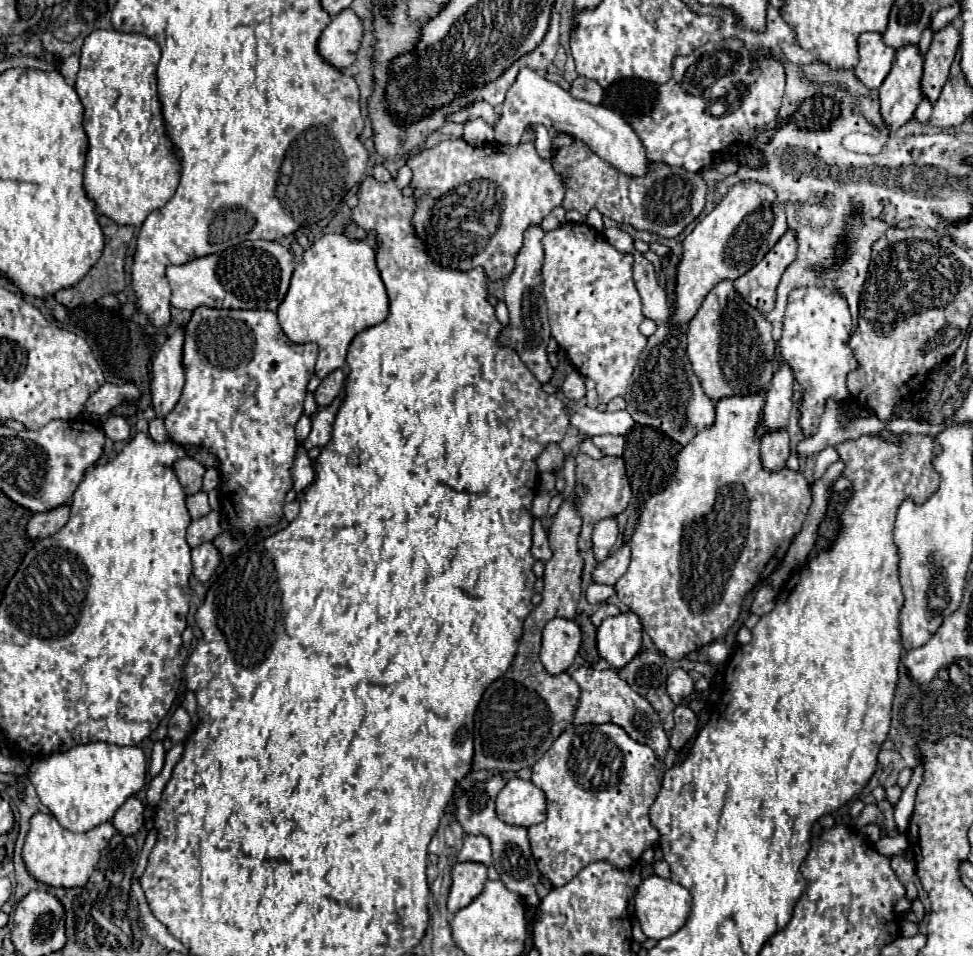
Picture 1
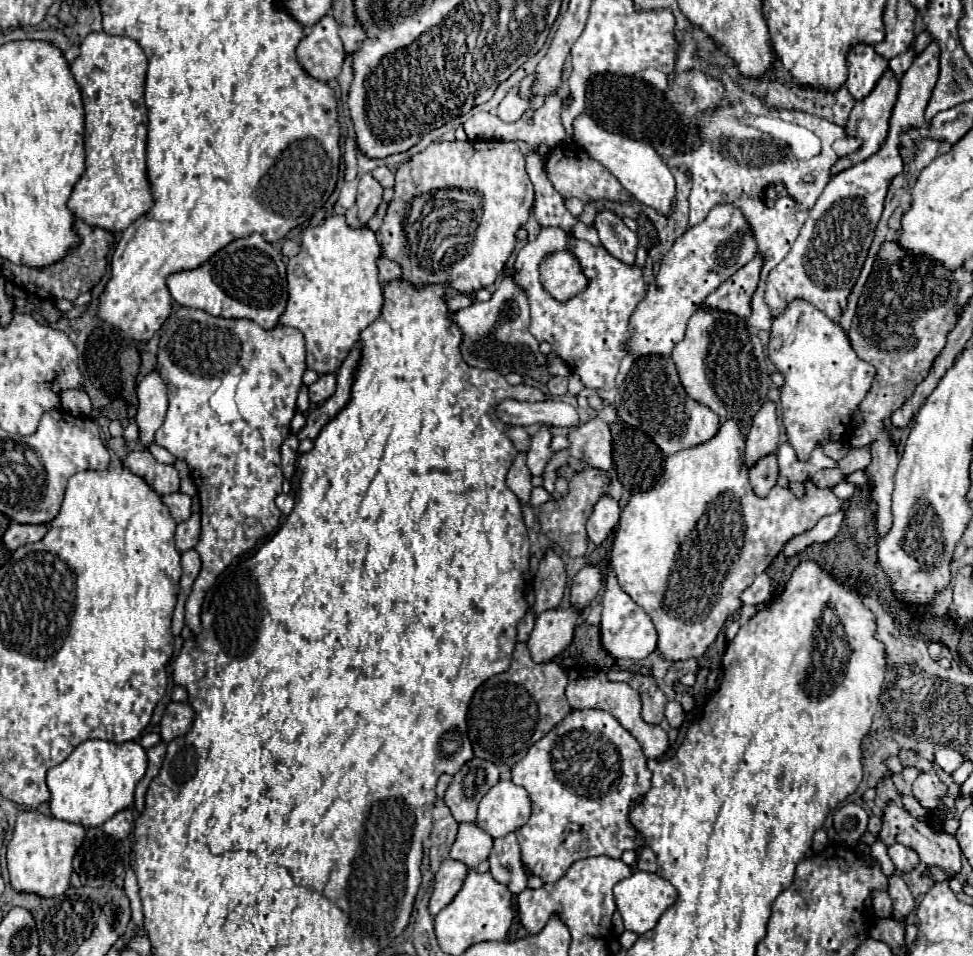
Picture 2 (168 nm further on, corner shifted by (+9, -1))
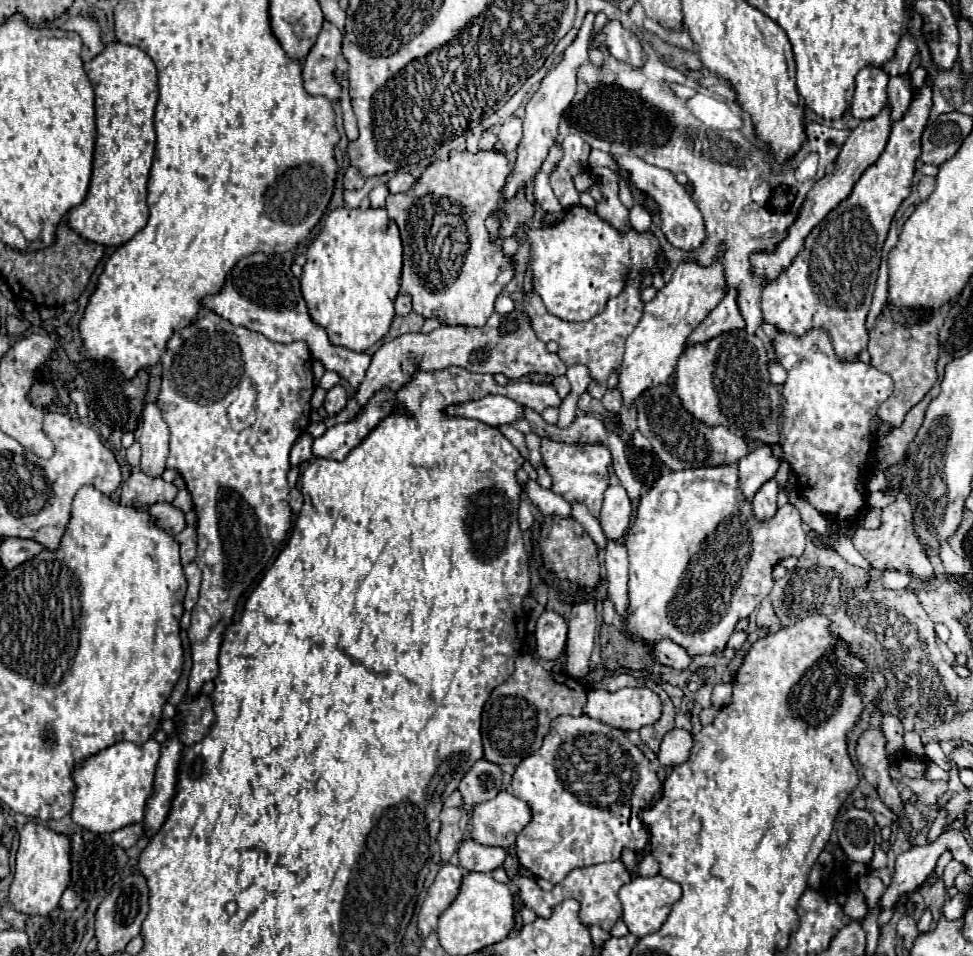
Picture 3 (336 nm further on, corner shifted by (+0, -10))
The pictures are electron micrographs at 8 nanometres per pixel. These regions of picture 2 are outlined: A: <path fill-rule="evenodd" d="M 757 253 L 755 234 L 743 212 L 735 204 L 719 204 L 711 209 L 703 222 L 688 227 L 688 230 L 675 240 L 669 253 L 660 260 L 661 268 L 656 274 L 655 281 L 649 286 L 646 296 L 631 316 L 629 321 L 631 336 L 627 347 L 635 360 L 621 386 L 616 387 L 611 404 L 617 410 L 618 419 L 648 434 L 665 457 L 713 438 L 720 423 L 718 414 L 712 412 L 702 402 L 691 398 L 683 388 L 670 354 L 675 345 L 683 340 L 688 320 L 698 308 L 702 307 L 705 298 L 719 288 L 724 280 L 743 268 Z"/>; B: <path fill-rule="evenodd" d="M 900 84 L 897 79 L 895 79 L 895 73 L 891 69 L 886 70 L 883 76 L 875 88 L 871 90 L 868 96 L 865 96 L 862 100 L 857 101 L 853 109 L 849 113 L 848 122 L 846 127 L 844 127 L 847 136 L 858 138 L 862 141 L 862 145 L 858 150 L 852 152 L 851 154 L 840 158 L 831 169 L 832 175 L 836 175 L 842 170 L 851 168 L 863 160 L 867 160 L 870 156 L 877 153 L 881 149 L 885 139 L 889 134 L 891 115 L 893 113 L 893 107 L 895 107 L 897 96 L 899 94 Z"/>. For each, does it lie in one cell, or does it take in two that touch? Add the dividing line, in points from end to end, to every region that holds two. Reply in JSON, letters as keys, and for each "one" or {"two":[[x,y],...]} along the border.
{"A":{"two":[[669,357],[649,354],[641,355],[635,359]]},"B":"one"}

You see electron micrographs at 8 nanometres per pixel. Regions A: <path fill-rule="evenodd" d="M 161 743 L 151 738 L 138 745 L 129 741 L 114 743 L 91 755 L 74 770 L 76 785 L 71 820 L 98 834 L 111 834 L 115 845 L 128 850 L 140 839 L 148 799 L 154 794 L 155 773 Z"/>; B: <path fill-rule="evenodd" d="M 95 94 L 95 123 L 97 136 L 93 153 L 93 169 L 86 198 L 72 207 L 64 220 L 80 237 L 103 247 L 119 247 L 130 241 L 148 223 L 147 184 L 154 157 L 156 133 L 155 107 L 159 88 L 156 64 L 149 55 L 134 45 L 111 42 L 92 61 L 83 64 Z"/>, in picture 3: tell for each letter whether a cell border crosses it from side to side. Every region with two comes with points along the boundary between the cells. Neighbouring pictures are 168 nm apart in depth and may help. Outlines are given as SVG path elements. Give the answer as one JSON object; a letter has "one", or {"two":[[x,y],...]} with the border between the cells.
{"A":{"two":[[141,823],[135,822],[124,825],[110,833]]},"B":"one"}

